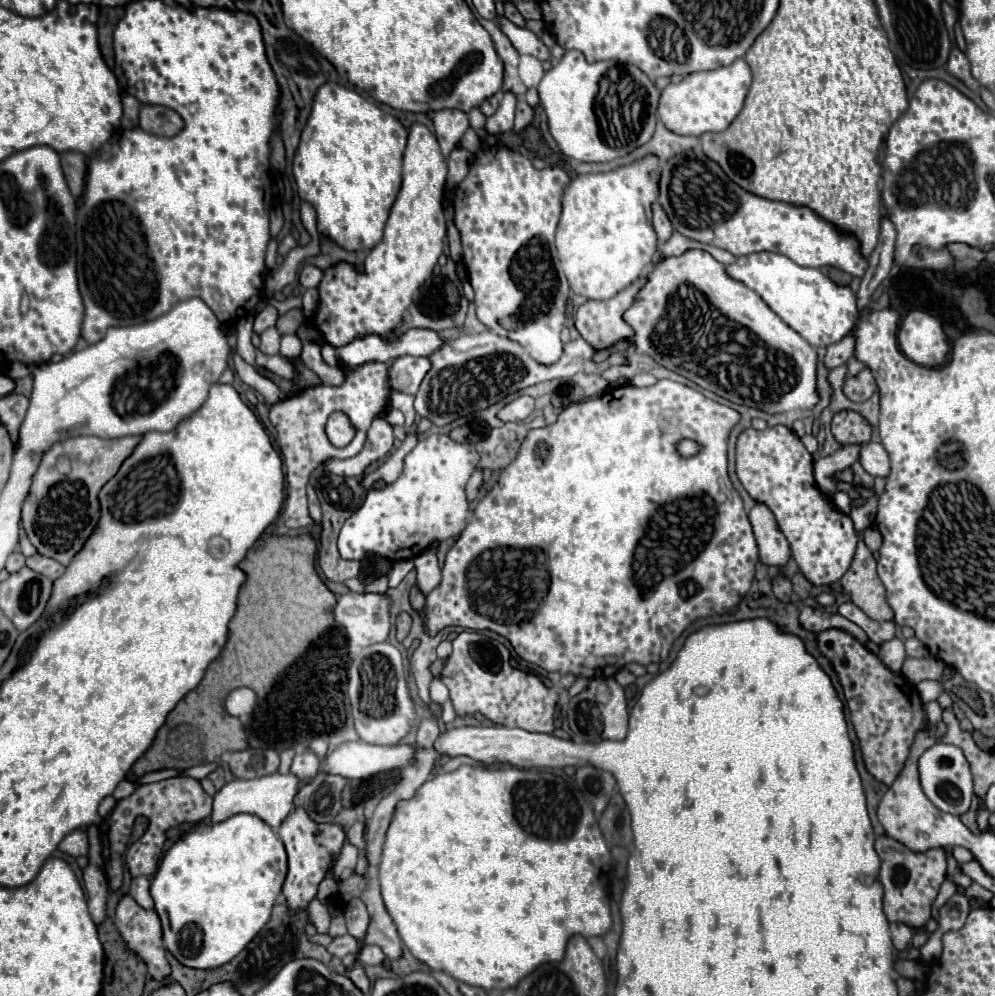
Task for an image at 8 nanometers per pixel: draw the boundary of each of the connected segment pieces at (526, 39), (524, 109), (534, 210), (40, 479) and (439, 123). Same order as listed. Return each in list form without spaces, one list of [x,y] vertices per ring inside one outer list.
[[[496,16],[496,24],[500,26],[500,30],[508,36],[512,46],[520,54],[530,54],[530,56],[536,56],[538,60],[550,60],[550,50],[534,32],[530,32],[528,28],[520,28],[520,26],[512,24],[506,16]]]
[[[520,96],[520,98],[518,98],[518,106],[516,106],[516,122],[514,122],[514,130],[516,130],[516,132],[524,130],[524,128],[532,122],[532,118],[534,118],[534,110],[532,110],[530,104]]]
[[[486,146],[476,152],[468,176],[454,192],[454,224],[462,238],[462,262],[476,294],[474,306],[478,320],[492,332],[522,344],[522,348],[540,364],[554,364],[562,354],[560,330],[566,318],[564,310],[570,288],[560,268],[554,232],[560,220],[562,192],[568,182],[570,176],[560,166],[536,170],[526,156],[506,146]]]
[[[78,436],[60,442],[44,458],[44,466],[34,476],[32,490],[22,508],[22,526],[26,536],[42,556],[68,564],[92,534],[98,518],[100,488],[118,472],[120,464],[132,454],[140,436],[104,440],[98,436]]]
[[[438,110],[432,114],[432,120],[434,120],[434,132],[438,138],[438,144],[444,156],[447,157],[464,136],[466,128],[470,126],[468,116],[460,110]]]

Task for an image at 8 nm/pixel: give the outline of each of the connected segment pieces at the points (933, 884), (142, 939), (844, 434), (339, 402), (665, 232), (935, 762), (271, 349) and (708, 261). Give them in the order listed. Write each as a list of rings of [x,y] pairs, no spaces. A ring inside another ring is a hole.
[[[890,836],[876,838],[876,852],[882,860],[878,880],[884,886],[884,914],[890,922],[902,922],[910,928],[924,928],[930,920],[930,908],[936,900],[940,884],[946,880],[946,852],[932,848],[916,854]]]
[[[124,896],[116,908],[116,928],[126,940],[128,948],[134,950],[148,966],[148,974],[154,980],[164,980],[170,976],[170,964],[166,960],[166,948],[162,942],[162,924],[156,910],[144,910]]]
[[[842,410],[832,420],[832,434],[840,446],[868,444],[872,436],[872,426],[862,414],[854,410]]]
[[[372,362],[372,364],[364,364],[360,368],[352,368],[350,374],[346,376],[346,382],[342,386],[326,386],[317,385],[304,390],[298,398],[300,406],[302,406],[302,414],[296,414],[294,410],[294,420],[298,424],[298,428],[294,430],[294,434],[288,438],[288,450],[280,450],[284,456],[284,468],[286,468],[286,482],[288,482],[288,460],[330,460],[330,458],[352,458],[356,456],[366,440],[366,432],[372,424],[372,420],[376,416],[382,414],[382,410],[388,404],[388,390],[386,390],[386,366],[380,362]],[[332,412],[344,412],[352,426],[356,428],[356,436],[352,438],[352,442],[344,448],[336,448],[330,444],[324,426],[326,420]]]
[[[658,202],[652,204],[652,220],[654,220],[654,230],[658,234],[660,240],[668,240],[672,234],[672,224],[664,212],[664,208],[660,208]]]
[[[936,742],[934,746],[930,746],[918,760],[918,772],[920,772],[920,784],[924,794],[930,798],[930,802],[940,808],[942,812],[950,812],[950,814],[964,814],[970,808],[970,800],[974,796],[972,790],[972,774],[970,774],[970,766],[968,760],[964,756],[964,752],[958,746],[952,744],[944,744],[944,742]]]
[[[268,328],[260,334],[260,350],[266,356],[274,356],[280,352],[280,334],[276,328]]]
[[[686,250],[680,256],[654,260],[652,270],[646,274],[644,288],[636,294],[632,308],[624,312],[624,322],[634,330],[628,342],[638,354],[654,358],[660,366],[734,404],[776,414],[810,410],[818,402],[816,350],[798,332],[786,326],[754,290],[734,280],[726,266],[704,250]]]

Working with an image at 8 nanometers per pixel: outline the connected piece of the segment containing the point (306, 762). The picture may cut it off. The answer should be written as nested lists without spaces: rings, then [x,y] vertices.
[[[304,750],[302,754],[294,756],[294,762],[292,762],[290,772],[292,772],[294,776],[298,776],[300,780],[306,782],[306,780],[310,780],[310,778],[318,772],[318,768],[320,768],[320,760],[318,760],[318,756],[312,754],[310,750]]]

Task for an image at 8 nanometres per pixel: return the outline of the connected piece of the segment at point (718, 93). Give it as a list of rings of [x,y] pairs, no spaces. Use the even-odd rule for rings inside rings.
[[[742,58],[718,70],[688,74],[682,82],[668,84],[662,90],[658,116],[670,132],[680,132],[680,136],[702,136],[704,132],[722,132],[742,110],[750,82],[752,72]]]

